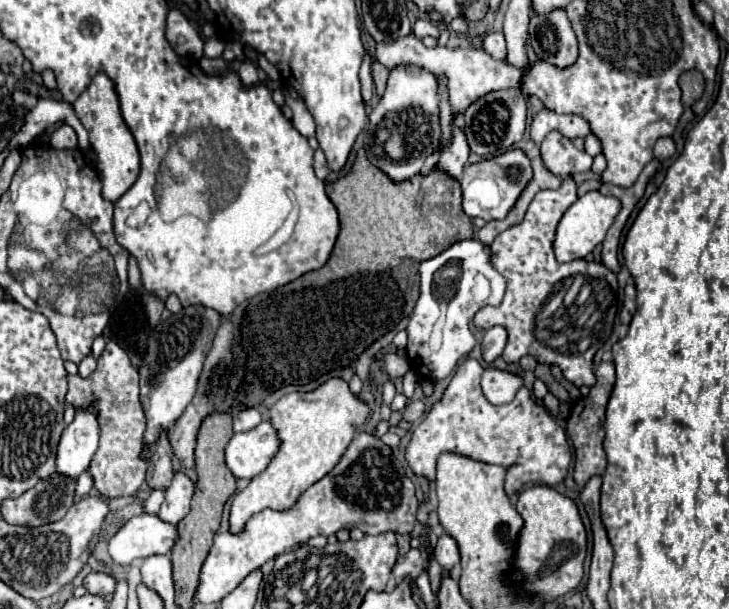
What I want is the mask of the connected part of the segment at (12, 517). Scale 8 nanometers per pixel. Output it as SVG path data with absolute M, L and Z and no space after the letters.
M54 473L50 481L38 483L18 499L6 499L2 503L4 521L26 527L40 527L54 523L66 515L74 503L76 481Z

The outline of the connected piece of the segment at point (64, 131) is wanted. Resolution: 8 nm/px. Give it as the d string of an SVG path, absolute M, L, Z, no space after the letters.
M62 125L58 127L58 131L54 131L50 137L48 137L50 145L54 149L78 149L78 137L76 137L76 131L68 125Z

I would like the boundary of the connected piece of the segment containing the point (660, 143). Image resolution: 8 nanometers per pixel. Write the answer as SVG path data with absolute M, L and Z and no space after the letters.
M670 137L658 139L658 141L656 141L656 145L654 145L654 157L656 157L658 161L670 159L670 157L674 155L674 151L676 151L676 145L674 145L674 141L672 141Z

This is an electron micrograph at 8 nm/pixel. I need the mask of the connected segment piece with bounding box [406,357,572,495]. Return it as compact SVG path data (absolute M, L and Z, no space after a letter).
M472 357L460 363L442 401L438 401L426 419L412 431L410 443L406 447L408 467L416 477L434 481L438 457L450 451L474 461L508 467L508 495L518 493L526 483L540 483L550 487L560 483L566 477L572 461L572 451L564 427L532 399L526 387L522 387L522 393L516 393L510 403L486 403L486 397L480 389L482 371L482 365Z

